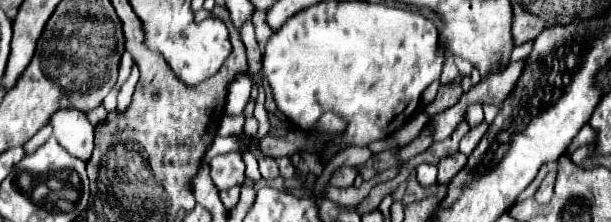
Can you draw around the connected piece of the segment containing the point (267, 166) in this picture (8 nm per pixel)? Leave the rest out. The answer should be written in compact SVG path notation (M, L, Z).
M264 157L264 159L260 159L258 163L260 163L260 173L262 173L264 179L276 179L276 177L280 177L280 169L278 169L276 159Z

